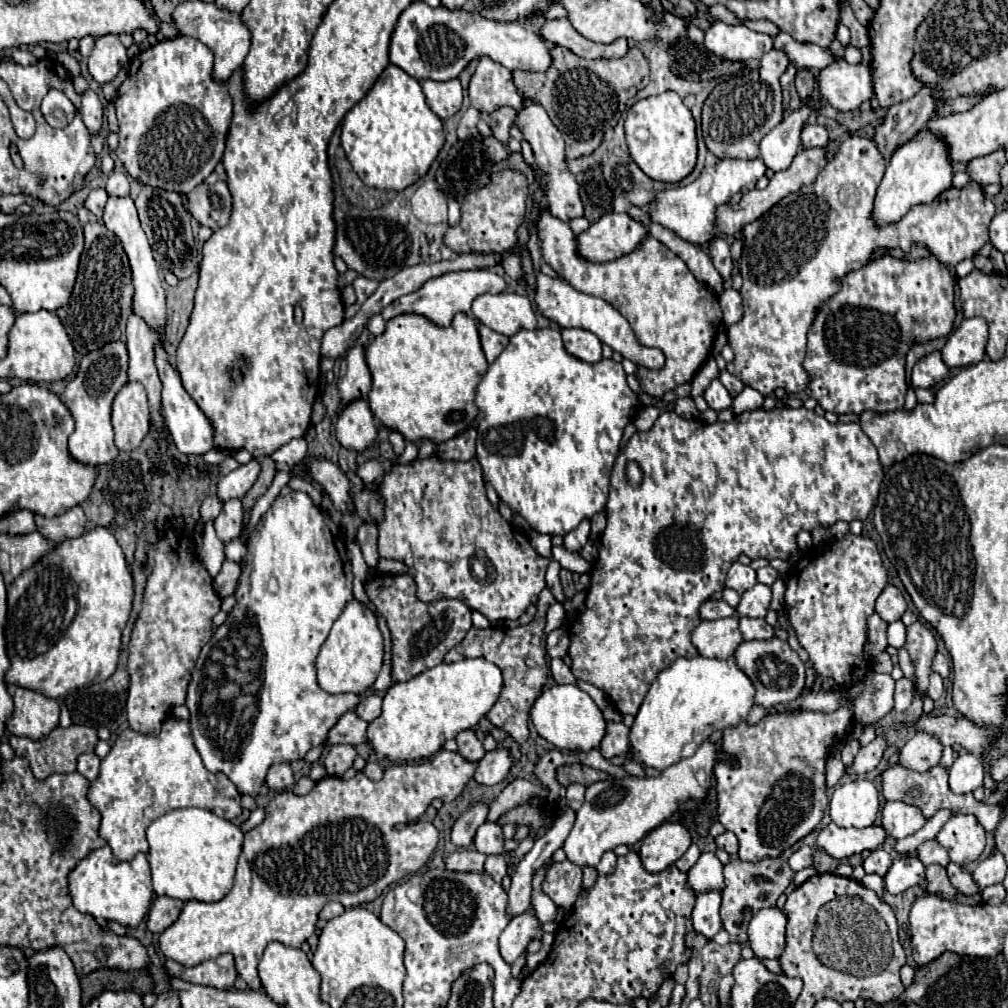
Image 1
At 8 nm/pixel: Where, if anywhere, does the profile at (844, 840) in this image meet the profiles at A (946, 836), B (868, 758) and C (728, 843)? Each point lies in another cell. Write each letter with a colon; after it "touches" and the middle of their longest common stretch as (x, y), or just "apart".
A: apart
B: apart
C: apart

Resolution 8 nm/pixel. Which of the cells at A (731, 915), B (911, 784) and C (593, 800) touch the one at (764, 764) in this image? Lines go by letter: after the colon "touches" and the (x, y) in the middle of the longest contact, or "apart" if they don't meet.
A: touches (756, 860)
B: apart
C: touches (713, 770)

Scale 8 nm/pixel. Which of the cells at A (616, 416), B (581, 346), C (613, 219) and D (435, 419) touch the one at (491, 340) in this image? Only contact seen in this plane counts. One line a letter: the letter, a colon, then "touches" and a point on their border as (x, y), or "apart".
A: touches (501, 352)
B: apart
C: apart
D: touches (481, 344)

